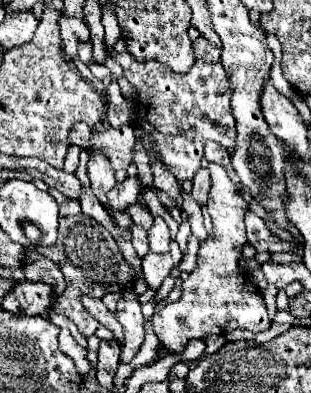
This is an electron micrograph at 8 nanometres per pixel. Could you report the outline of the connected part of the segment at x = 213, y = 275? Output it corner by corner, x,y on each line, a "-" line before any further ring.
209,164
208,169
211,172
211,190
207,208
213,220
213,234
201,242
197,268
183,282
181,300
175,304
163,304
163,308
153,314
153,330
161,344
173,354
181,354
191,338
225,334
237,328
263,332
271,326
263,296
251,280
239,272
241,248
247,242
243,222
247,202
241,198
223,166

